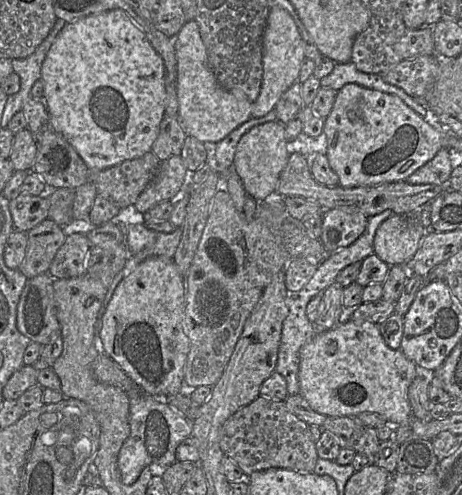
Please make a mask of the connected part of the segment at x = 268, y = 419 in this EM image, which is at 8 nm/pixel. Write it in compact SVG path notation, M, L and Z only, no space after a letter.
M259 395L250 404L236 411L223 425L220 432L220 447L227 457L232 459L244 472L246 478L256 471L269 468L291 469L311 473L317 463L316 444L309 431L309 425L293 414L284 401L273 400Z

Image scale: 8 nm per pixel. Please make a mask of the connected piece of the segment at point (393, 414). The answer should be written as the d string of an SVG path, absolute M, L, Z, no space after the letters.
M351 320L341 322L328 331L315 334L312 340L301 348L299 357L300 364L298 380L300 394L316 412L326 415L327 417L357 417L363 412L373 412L382 415L390 425L400 425L407 421L411 416L414 416L409 403L408 390L412 381L419 374L419 368L417 368L416 364L405 356L401 349L393 350L388 347L383 339L383 336L381 335L379 324L374 324L371 322L355 323Z

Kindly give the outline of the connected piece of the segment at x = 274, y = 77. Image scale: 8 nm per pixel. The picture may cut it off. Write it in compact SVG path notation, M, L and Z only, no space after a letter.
M281 7L270 8L262 38L263 78L260 94L252 103L252 117L259 118L272 111L283 93L299 79L305 56L304 41L290 14Z

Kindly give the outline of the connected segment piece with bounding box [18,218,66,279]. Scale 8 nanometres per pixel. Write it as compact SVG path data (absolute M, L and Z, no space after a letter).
M50 218L26 233L26 255L18 269L30 279L48 273L55 255L65 241L66 234Z

